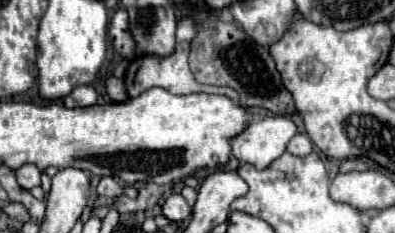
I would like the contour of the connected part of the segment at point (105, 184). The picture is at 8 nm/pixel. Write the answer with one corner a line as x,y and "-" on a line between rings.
102,177
100,183
98,183
98,195
118,197
118,195
124,195
124,193
122,193
122,185
118,185
112,177

